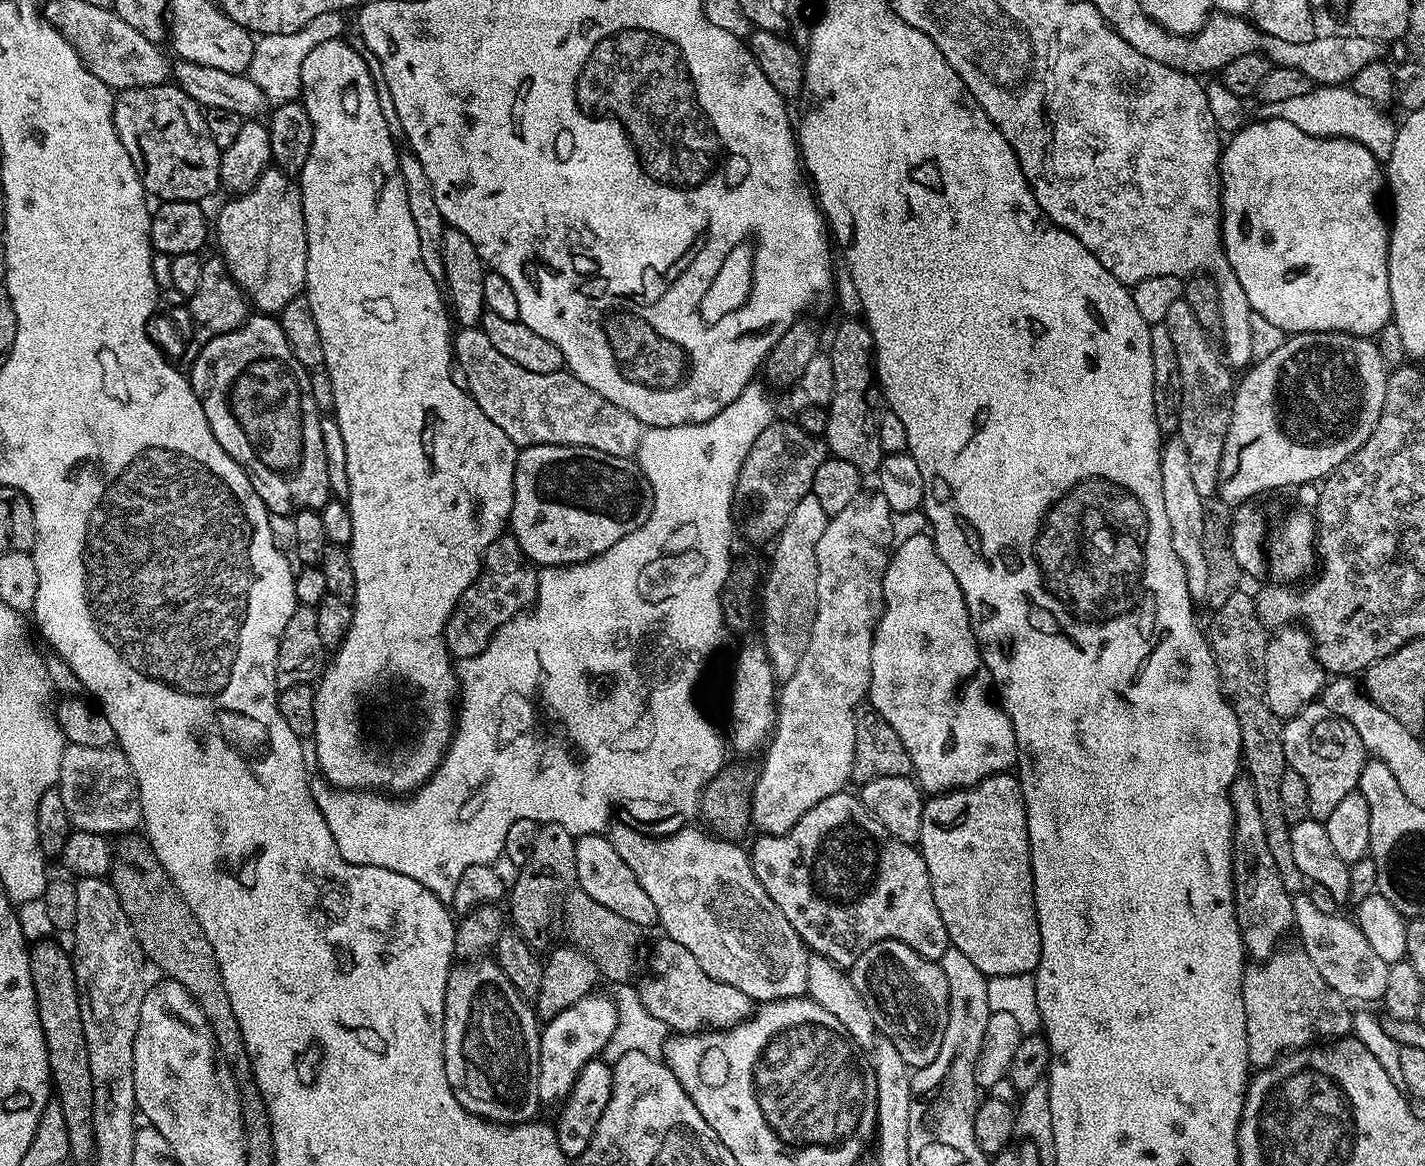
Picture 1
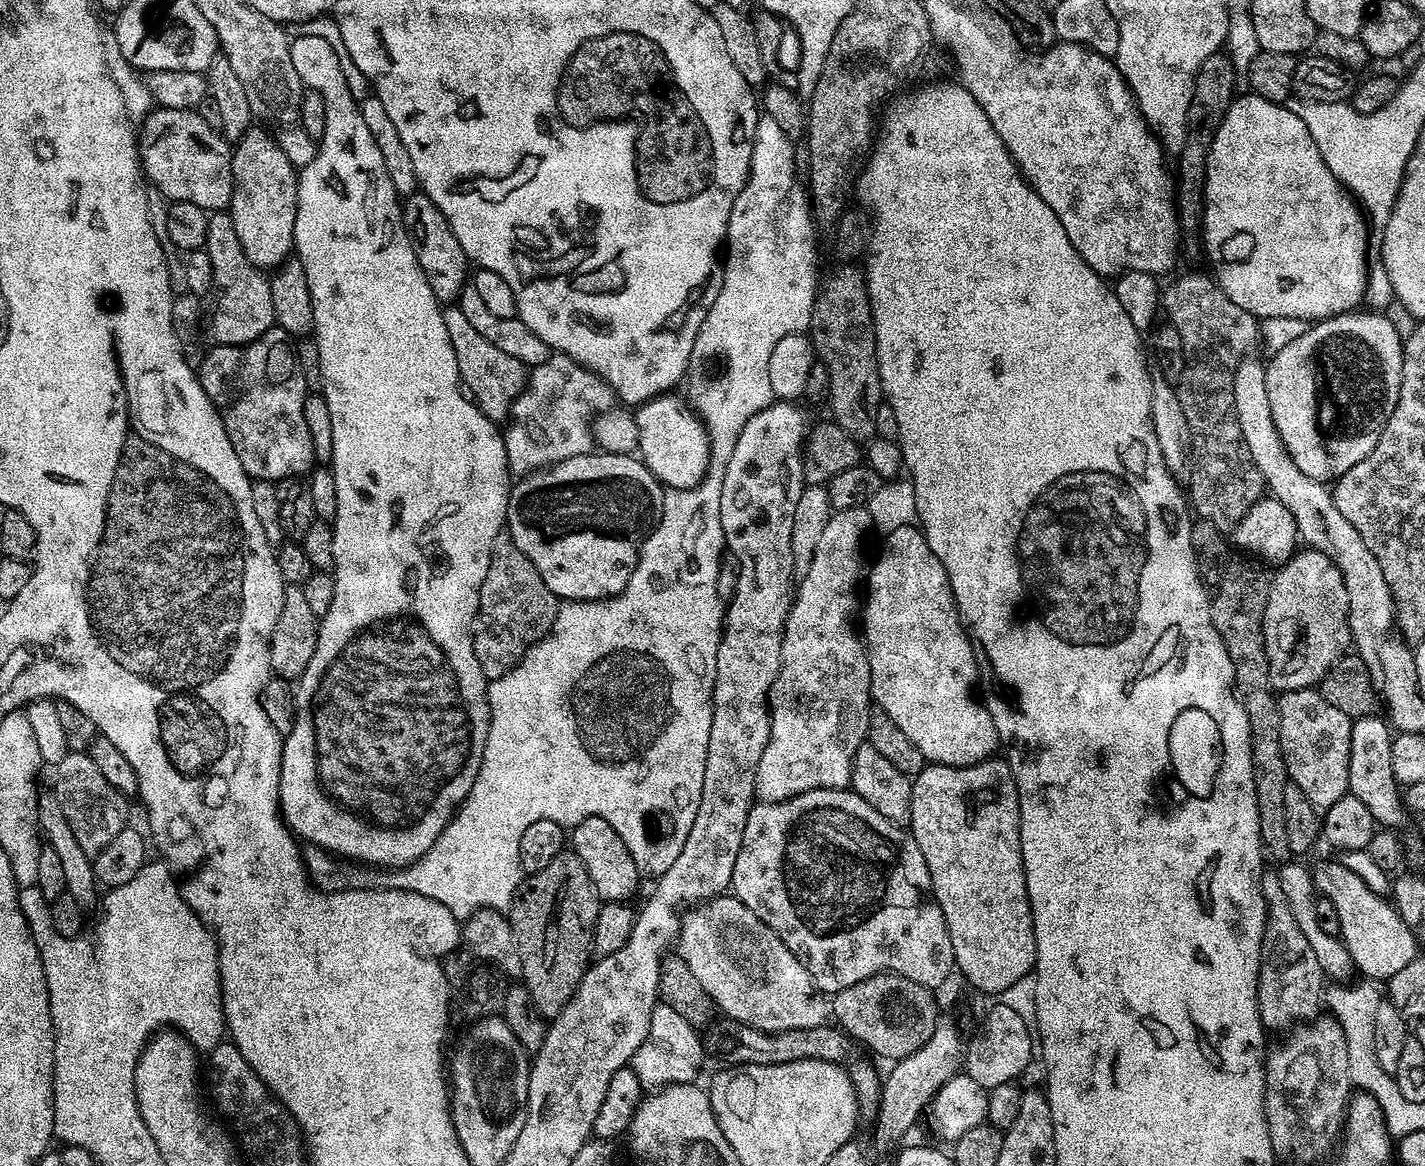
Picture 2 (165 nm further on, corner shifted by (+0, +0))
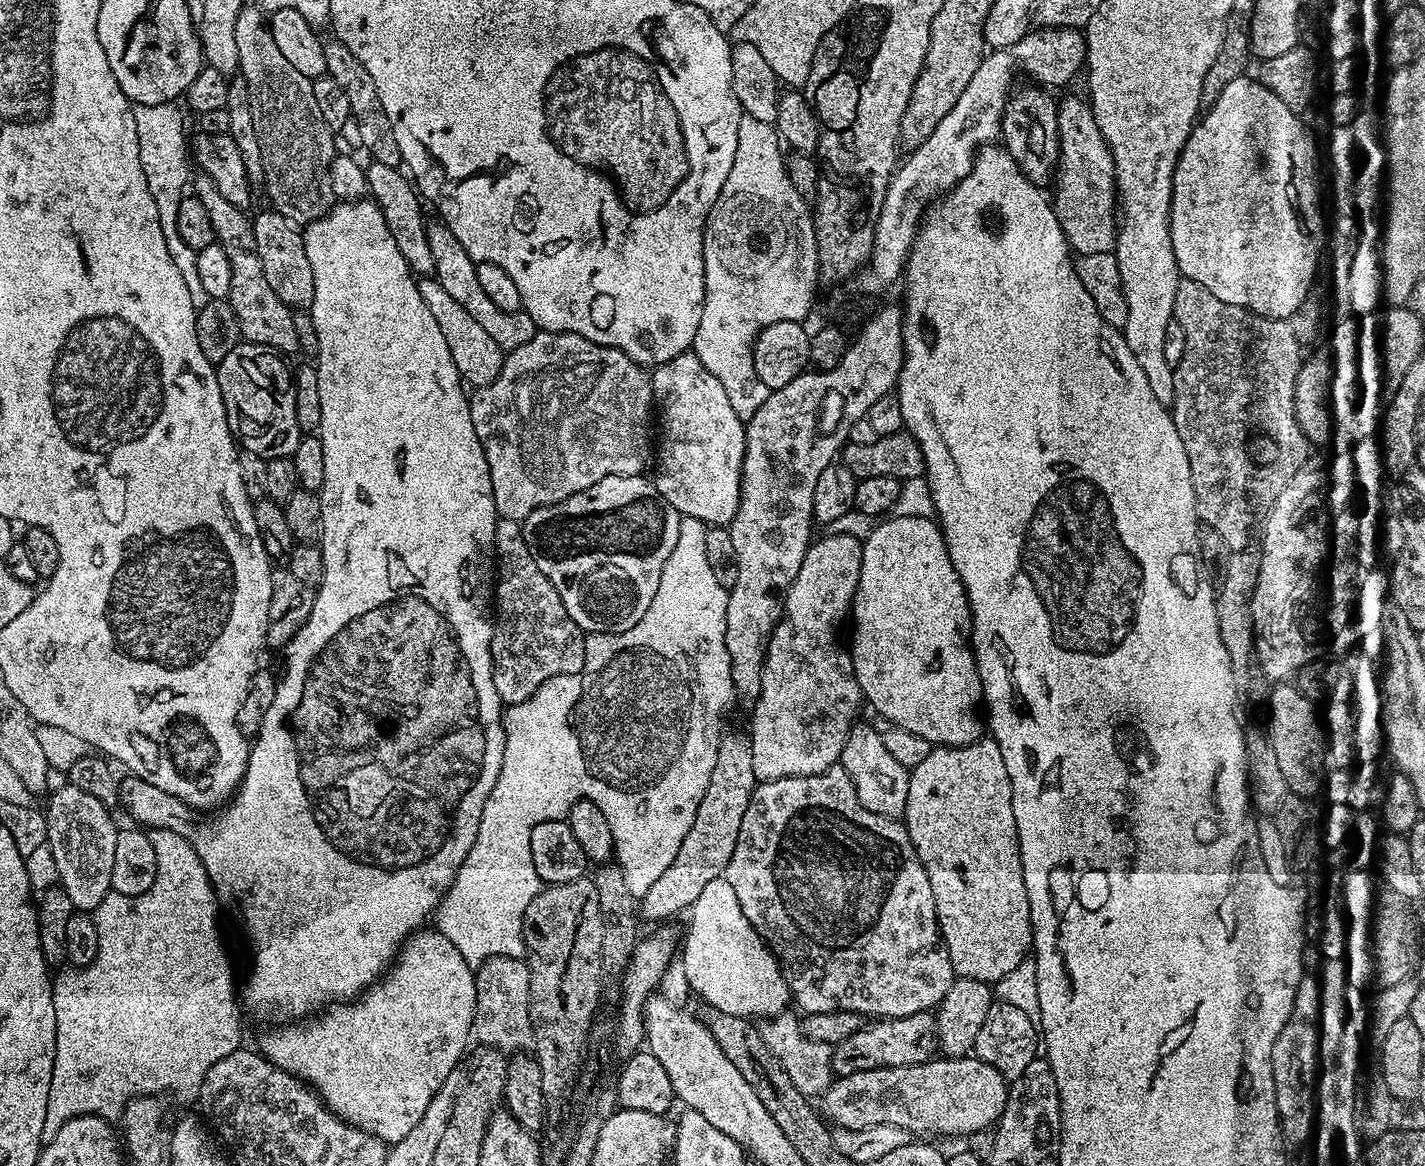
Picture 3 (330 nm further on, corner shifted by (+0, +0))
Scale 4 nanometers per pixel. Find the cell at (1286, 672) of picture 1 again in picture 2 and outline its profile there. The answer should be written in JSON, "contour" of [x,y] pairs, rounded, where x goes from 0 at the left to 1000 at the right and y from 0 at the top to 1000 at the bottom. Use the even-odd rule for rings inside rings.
{"contour":[[[910,473],[895,488],[895,494],[894,491],[888,513],[886,540],[890,565],[890,581],[896,594],[926,587],[926,582],[933,575],[933,571],[942,565],[949,552],[945,503],[939,485],[929,473],[914,473]]]}

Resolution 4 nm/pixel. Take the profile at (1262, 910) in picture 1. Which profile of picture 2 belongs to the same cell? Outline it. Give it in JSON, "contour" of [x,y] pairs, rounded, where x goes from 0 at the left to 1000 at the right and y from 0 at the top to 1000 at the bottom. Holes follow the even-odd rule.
{"contour":[[[888,746],[886,750],[886,770],[890,778],[890,786],[887,795],[887,810],[884,816],[883,870],[891,886],[900,886],[927,870],[931,838],[928,828],[925,828],[922,814],[919,808],[916,808],[916,801],[914,801],[902,774],[898,747]]]}

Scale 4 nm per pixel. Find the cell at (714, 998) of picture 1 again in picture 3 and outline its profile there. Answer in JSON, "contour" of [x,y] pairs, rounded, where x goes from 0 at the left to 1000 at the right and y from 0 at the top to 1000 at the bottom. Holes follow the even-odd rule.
{"contour":[[[645,868],[638,871],[618,873],[610,880],[605,880],[596,890],[586,896],[584,904],[584,919],[587,924],[602,921],[617,916],[638,916],[648,913],[658,902],[657,873],[654,868]]]}

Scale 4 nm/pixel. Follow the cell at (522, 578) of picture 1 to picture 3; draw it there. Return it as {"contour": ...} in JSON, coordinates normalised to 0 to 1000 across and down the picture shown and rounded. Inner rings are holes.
{"contour":[[[349,445],[347,455],[347,531],[345,532],[345,581],[347,592],[349,592],[352,605],[359,605],[368,602],[383,585],[394,578],[403,578],[410,570],[411,543],[397,527],[397,520],[394,520],[394,513],[392,513],[392,506],[380,492],[378,482],[372,475],[372,468],[369,468],[369,461],[366,447]]]}

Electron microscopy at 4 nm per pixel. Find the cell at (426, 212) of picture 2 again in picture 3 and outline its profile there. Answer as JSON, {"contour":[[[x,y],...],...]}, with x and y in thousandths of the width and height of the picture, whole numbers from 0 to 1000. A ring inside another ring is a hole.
{"contour":[[[261,137],[258,142],[257,148],[258,164],[268,180],[268,187],[271,187],[271,195],[274,197],[274,204],[276,204],[279,214],[282,214],[282,221],[285,221],[293,238],[302,238],[305,234],[305,218],[302,214],[300,192],[298,189],[298,176],[292,159],[281,144],[268,142],[268,139],[265,137]]]}

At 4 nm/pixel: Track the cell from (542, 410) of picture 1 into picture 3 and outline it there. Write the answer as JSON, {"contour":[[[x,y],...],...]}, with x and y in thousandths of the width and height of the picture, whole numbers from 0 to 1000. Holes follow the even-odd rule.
{"contour":[[[298,238],[294,241],[296,259],[299,259],[299,266],[305,269],[305,276],[307,276],[307,283],[310,283],[310,290],[313,290],[313,297],[316,297],[316,307],[319,307],[319,314],[321,314],[321,321],[326,330],[331,329],[332,334],[342,333],[349,324],[354,313],[355,304],[353,298],[338,283],[336,276],[333,276],[305,238]]]}

